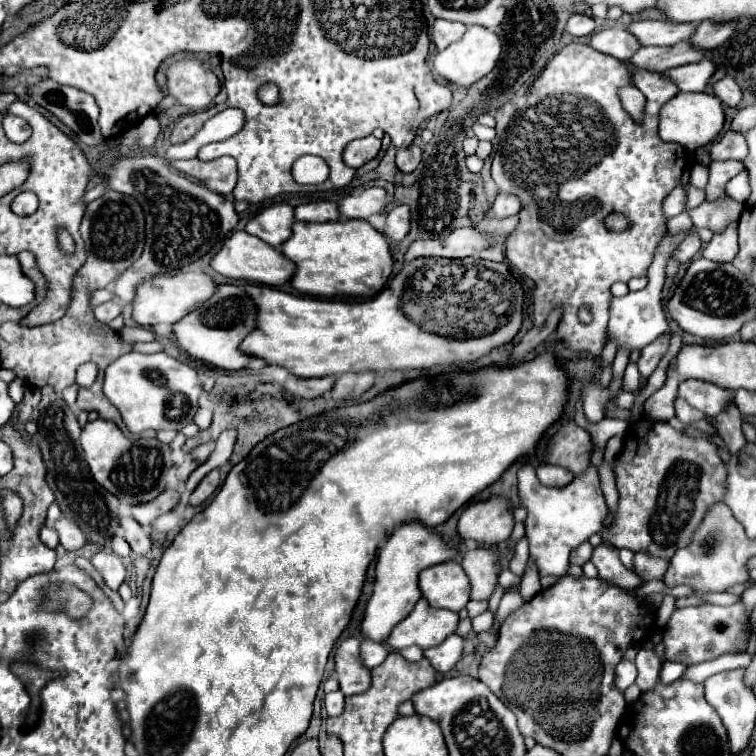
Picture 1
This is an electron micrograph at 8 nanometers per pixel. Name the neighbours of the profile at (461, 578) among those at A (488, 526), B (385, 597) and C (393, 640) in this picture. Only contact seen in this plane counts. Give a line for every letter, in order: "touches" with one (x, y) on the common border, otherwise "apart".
A: apart
B: touches (426, 568)
C: touches (439, 608)

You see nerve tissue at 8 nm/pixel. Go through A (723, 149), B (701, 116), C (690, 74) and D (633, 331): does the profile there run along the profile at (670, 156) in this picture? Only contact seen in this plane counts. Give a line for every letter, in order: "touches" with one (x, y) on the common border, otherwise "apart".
A: apart
B: touches (658, 127)
C: touches (670, 80)
D: touches (608, 317)

